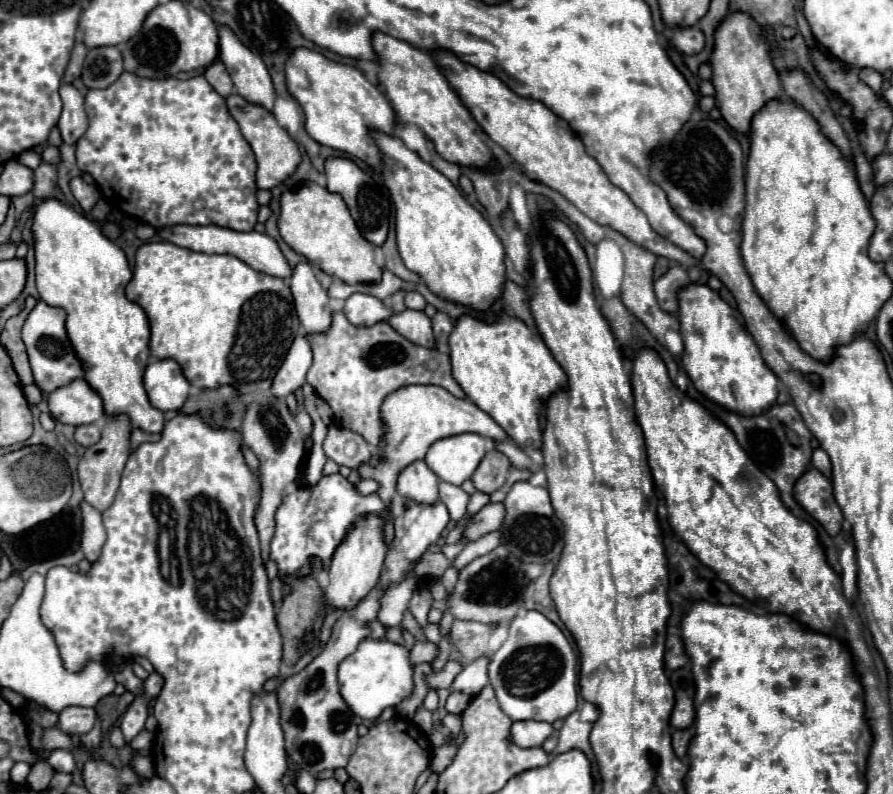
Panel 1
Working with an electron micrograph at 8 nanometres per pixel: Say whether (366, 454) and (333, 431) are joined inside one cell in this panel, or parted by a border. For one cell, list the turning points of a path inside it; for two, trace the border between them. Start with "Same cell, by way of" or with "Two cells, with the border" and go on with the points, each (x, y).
Same cell, by way of (362, 443)

